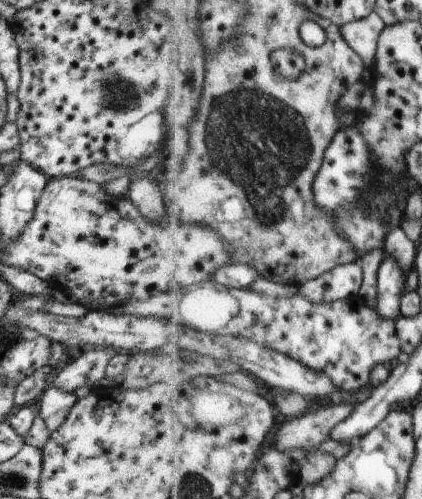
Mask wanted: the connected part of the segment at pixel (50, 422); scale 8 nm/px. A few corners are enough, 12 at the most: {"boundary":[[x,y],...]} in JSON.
{"boundary":[[54,386],[38,397],[38,416],[50,433],[76,402]]}

